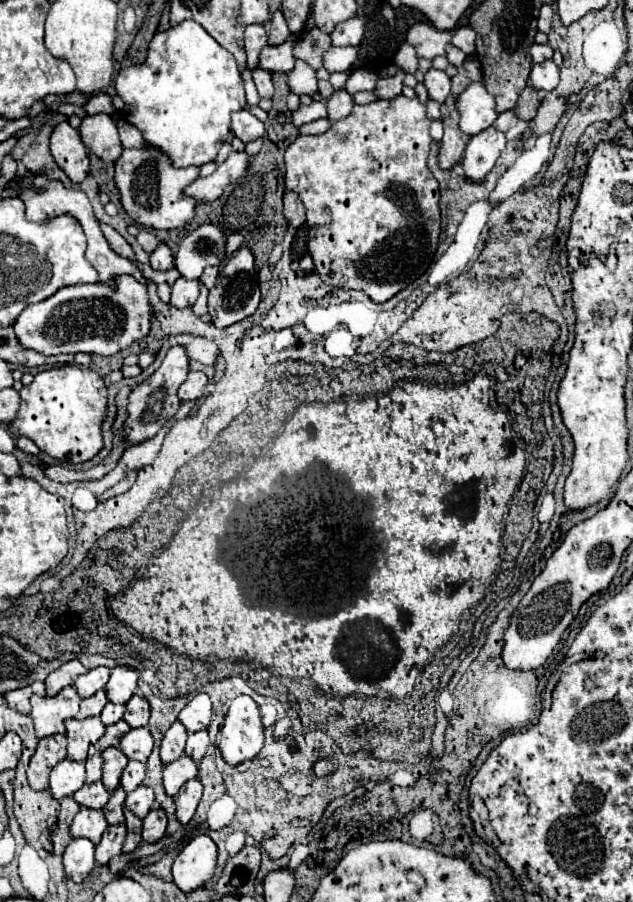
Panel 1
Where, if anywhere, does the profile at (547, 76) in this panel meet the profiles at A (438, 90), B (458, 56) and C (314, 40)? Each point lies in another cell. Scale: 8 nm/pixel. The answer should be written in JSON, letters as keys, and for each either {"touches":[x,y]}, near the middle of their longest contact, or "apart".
{"A":"apart","B":"apart","C":"apart"}

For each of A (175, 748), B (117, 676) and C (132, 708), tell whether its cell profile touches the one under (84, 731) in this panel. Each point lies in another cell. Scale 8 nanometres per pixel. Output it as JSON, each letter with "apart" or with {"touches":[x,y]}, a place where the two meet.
{"A":"apart","B":"apart","C":"apart"}

